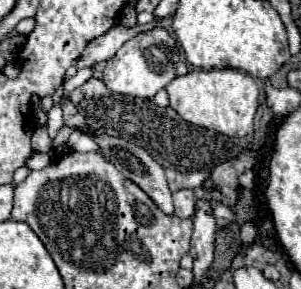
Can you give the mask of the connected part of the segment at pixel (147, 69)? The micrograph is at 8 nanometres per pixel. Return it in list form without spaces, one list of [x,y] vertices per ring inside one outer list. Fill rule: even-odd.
[[[152,29],[146,33],[138,33],[130,41],[126,41],[118,53],[106,61],[102,81],[112,93],[132,95],[140,99],[152,99],[160,89],[164,89],[176,77],[178,49],[176,39],[166,29]]]

